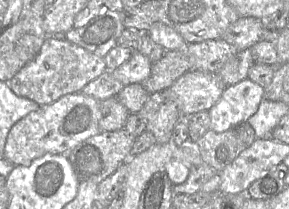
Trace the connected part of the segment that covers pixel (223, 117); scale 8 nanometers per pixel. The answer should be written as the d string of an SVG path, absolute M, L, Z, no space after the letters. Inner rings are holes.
M245 78L226 86L219 100L208 110L210 129L224 132L247 120L256 113L265 89Z

